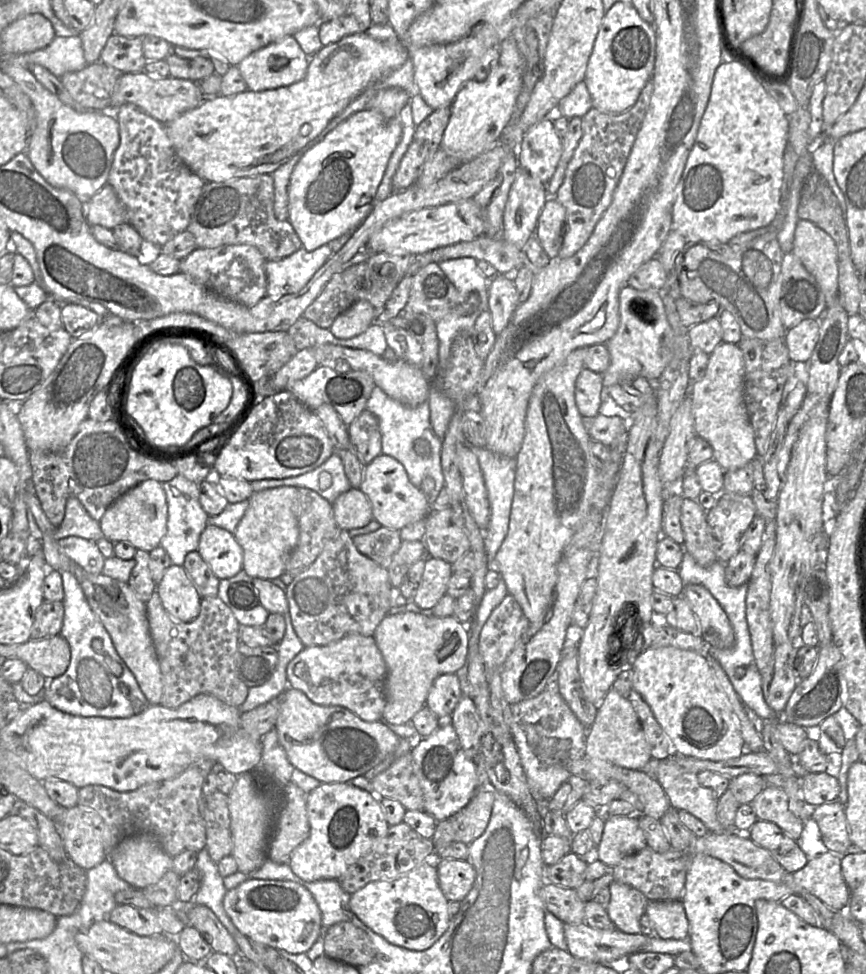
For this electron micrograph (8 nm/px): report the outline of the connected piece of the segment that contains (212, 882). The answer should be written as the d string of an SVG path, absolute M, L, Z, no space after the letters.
M205 847L198 852L195 867L199 870L202 879L200 888L192 897L189 905L196 904L210 908L229 934L234 937L239 930L234 926L223 907L223 899L227 890L218 872L217 863L211 860Z

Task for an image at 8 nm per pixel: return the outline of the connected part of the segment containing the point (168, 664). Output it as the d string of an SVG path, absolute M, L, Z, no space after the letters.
M156 590L146 603L146 612L162 674L162 706L178 708L198 694L213 695L234 707L246 700L249 687L239 678L235 664L240 624L218 596L203 597L200 612L191 622L171 618Z

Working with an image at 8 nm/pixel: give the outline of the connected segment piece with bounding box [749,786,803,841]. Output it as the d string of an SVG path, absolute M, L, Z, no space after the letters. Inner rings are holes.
M766 786L749 804L758 820L775 823L795 841L801 836L803 821L789 809L789 798L783 788Z

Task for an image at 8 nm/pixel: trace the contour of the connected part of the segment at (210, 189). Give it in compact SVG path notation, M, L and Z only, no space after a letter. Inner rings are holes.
M271 174L207 182L186 231L194 236L197 248L247 244L256 247L268 261L283 259L302 247L292 224L288 220L279 220L275 215Z

